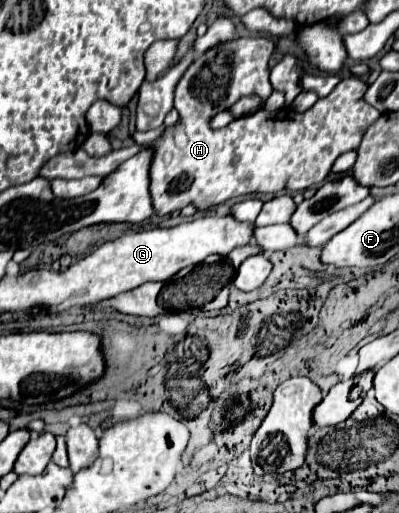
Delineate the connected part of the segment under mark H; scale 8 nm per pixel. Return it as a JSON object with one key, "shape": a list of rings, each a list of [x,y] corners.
{"shape":[[[265,37],[235,38],[231,42],[215,46],[213,50],[207,50],[207,54],[195,58],[195,62],[187,68],[187,72],[183,74],[183,78],[175,88],[175,109],[179,112],[179,122],[167,128],[155,142],[147,146],[153,150],[151,196],[153,196],[153,208],[159,216],[167,216],[189,204],[195,204],[199,210],[209,210],[229,198],[245,194],[303,192],[305,188],[323,182],[333,162],[341,154],[355,150],[355,146],[359,146],[363,138],[365,128],[371,126],[381,116],[373,106],[363,102],[367,84],[351,76],[341,80],[339,86],[327,98],[317,100],[303,114],[293,112],[291,108],[283,112],[279,110],[279,114],[267,114],[265,110],[259,110],[259,114],[247,114],[243,118],[237,118],[227,128],[211,130],[209,126],[211,118],[221,110],[229,110],[245,94],[255,94],[261,100],[265,100],[273,92],[269,82],[269,58],[274,49],[274,43]]]}

